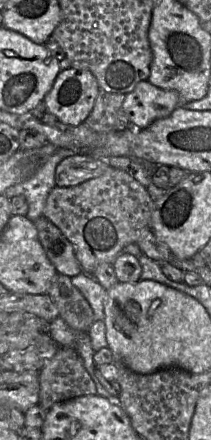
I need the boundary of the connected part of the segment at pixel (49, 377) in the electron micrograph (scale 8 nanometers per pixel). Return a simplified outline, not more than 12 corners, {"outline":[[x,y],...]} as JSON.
{"outline":[[60,347],[39,373],[43,409],[96,386],[79,354]]}

